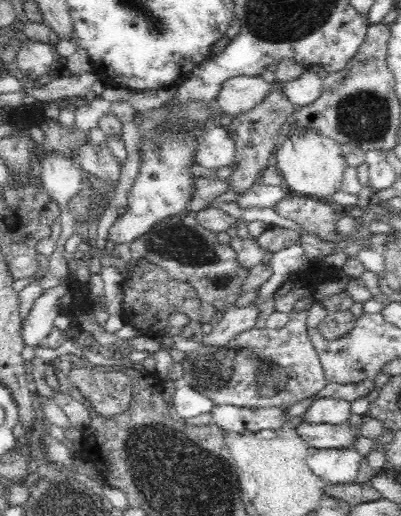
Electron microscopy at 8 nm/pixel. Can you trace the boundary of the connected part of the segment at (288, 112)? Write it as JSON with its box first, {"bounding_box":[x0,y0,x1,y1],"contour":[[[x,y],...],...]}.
{"bounding_box":[226,80,297,198],"contour":[[[282,80],[270,82],[269,92],[261,98],[260,102],[248,109],[248,112],[229,119],[226,125],[232,140],[236,143],[235,166],[229,176],[229,189],[236,194],[236,198],[260,181],[262,172],[270,165],[273,148],[276,148],[276,139],[282,134],[287,121],[295,114],[297,107],[287,99],[284,84],[286,81]]]}

